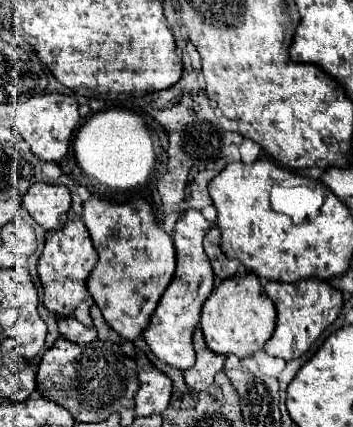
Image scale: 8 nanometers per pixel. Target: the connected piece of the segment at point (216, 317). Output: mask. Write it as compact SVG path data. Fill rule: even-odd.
M243 271L235 279L217 285L201 311L201 329L207 347L219 355L237 355L239 359L251 357L271 339L275 331L275 305L265 295L257 275Z

